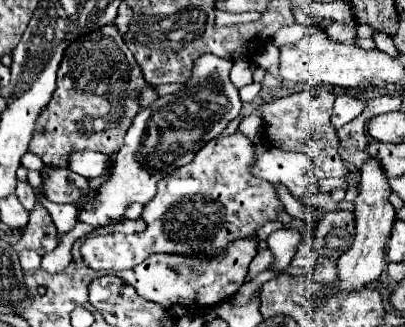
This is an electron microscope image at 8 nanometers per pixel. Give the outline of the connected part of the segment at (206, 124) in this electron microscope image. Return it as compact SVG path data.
M203 55L195 61L193 77L183 91L161 97L151 107L141 109L131 123L125 143L115 155L115 163L109 171L109 179L93 193L93 201L77 209L77 221L93 227L105 227L113 219L121 219L131 203L145 205L157 193L157 183L173 169L187 165L195 153L219 137L227 123L241 111L239 93L229 81L233 61L219 59L215 55Z

